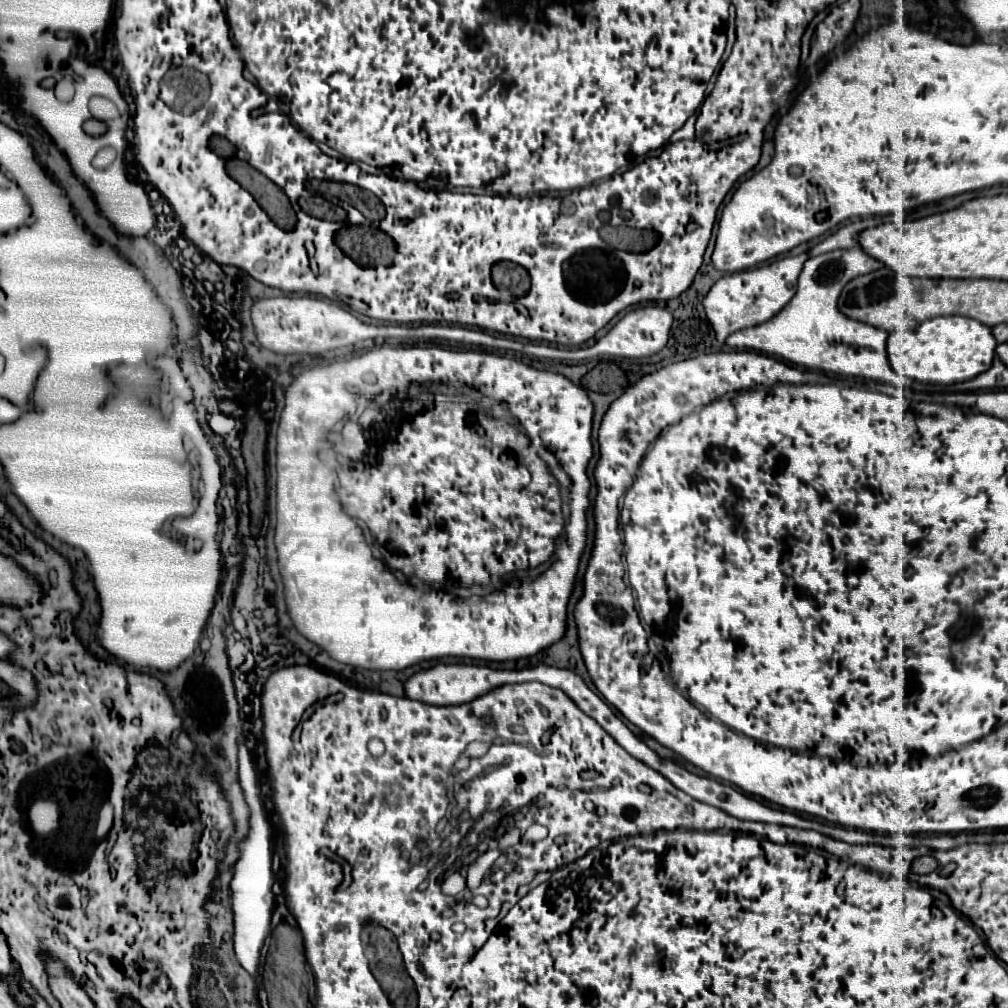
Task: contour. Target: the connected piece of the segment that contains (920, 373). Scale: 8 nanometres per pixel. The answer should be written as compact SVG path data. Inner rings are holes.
M934 317L918 323L916 329L890 333L888 359L896 373L922 383L950 385L968 381L992 365L997 342L991 330L992 327L968 317Z

